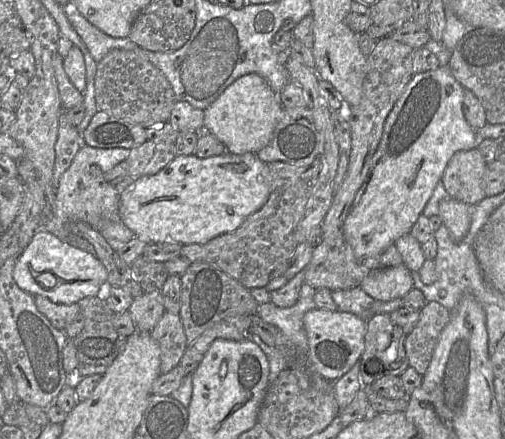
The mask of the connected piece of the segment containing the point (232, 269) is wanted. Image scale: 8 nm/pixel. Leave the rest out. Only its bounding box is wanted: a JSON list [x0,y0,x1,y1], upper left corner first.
[180,157,321,288]

